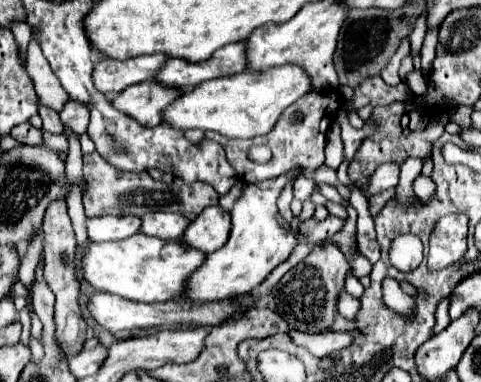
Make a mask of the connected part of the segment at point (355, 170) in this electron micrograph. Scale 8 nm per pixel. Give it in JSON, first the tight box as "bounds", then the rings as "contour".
{"bounds":[348,103,450,185],"contour":[[[392,103],[392,105],[386,105],[386,107],[376,107],[372,111],[372,119],[378,121],[378,131],[372,137],[364,139],[364,143],[356,151],[352,163],[348,165],[348,177],[352,179],[352,183],[356,183],[356,185],[364,183],[366,177],[370,177],[380,163],[386,163],[386,161],[404,163],[406,157],[424,157],[424,155],[428,155],[432,141],[438,139],[444,133],[444,123],[450,119],[448,113],[440,113],[438,117],[432,119],[432,123],[428,123],[428,127],[424,131],[404,135],[402,127],[400,127],[402,113],[404,113],[404,103]]]}

